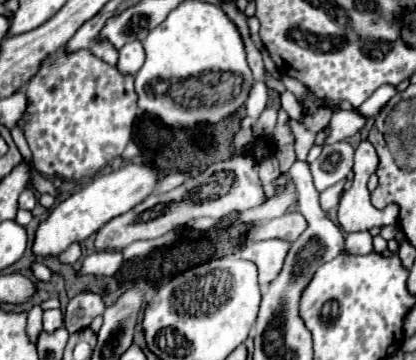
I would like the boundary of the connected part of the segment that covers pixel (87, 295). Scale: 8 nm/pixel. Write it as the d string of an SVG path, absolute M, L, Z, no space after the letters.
M83 290L77 296L73 296L65 308L65 328L69 334L83 330L91 324L91 320L99 314L103 314L105 302L103 294L93 290Z

